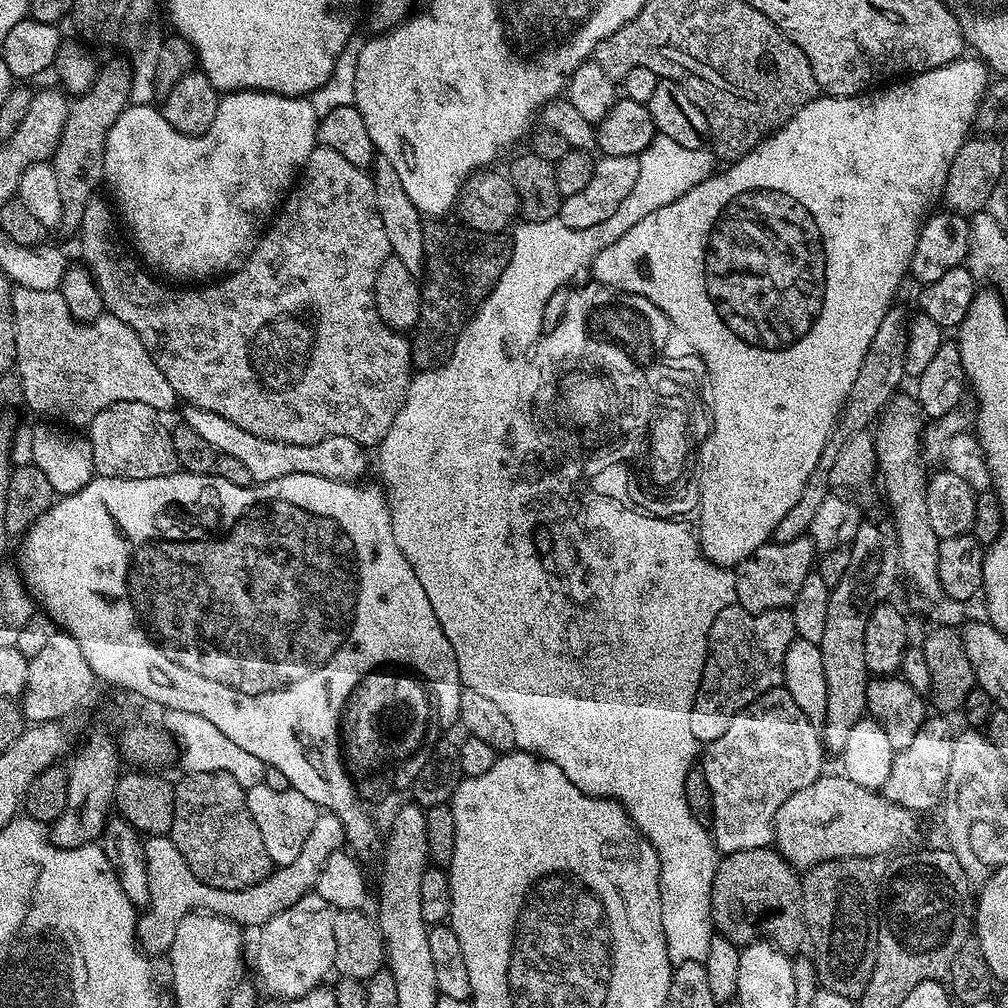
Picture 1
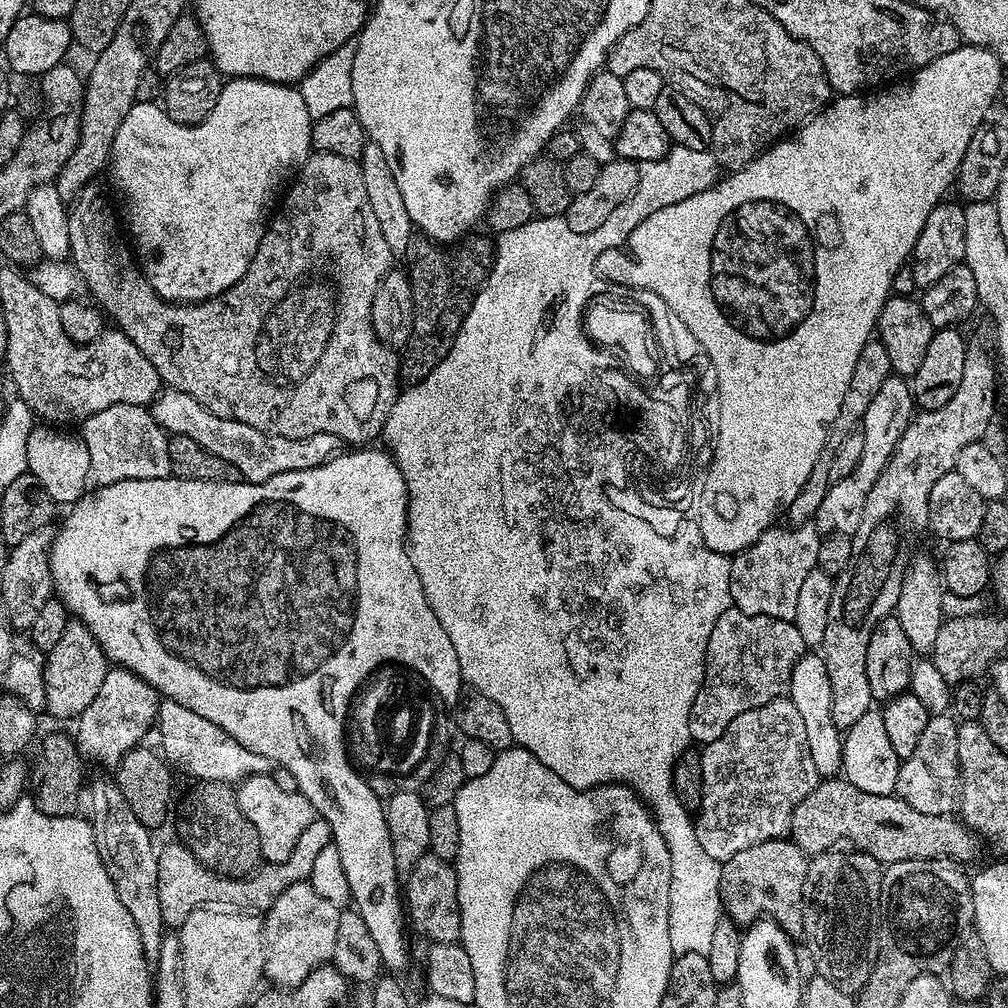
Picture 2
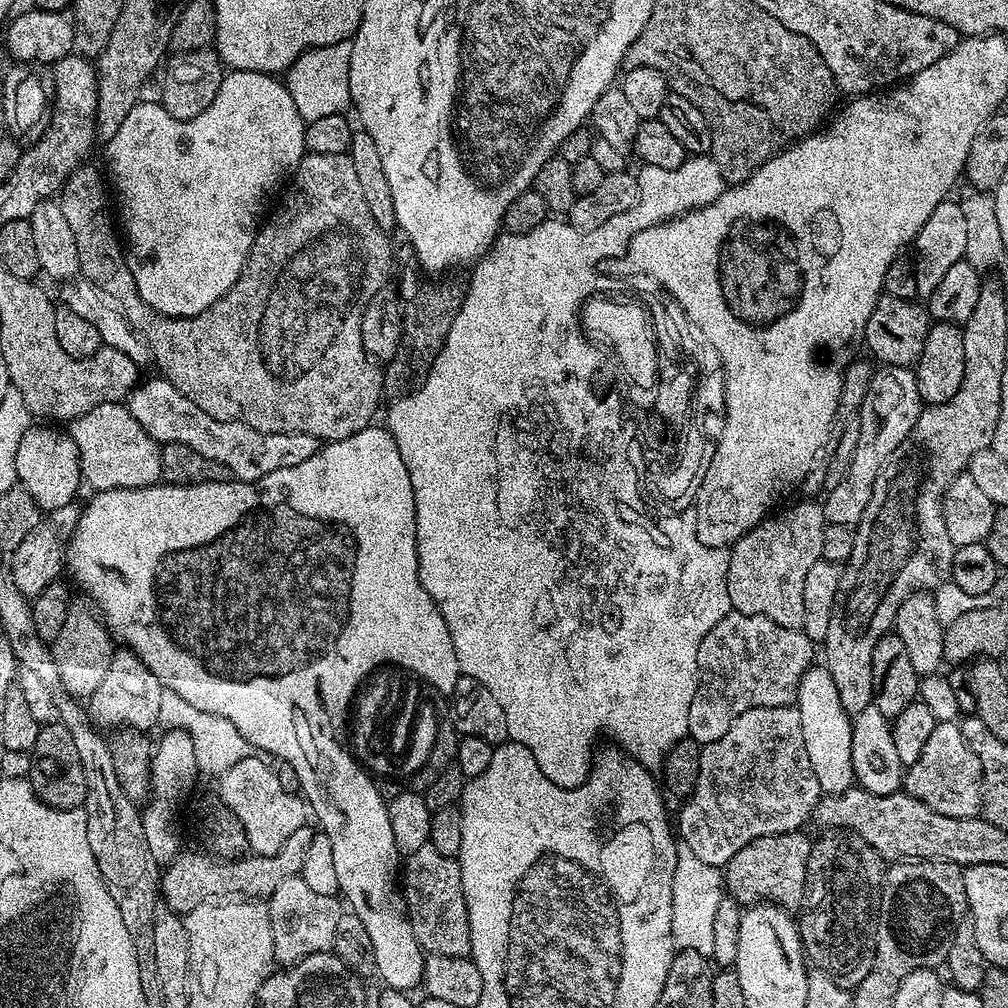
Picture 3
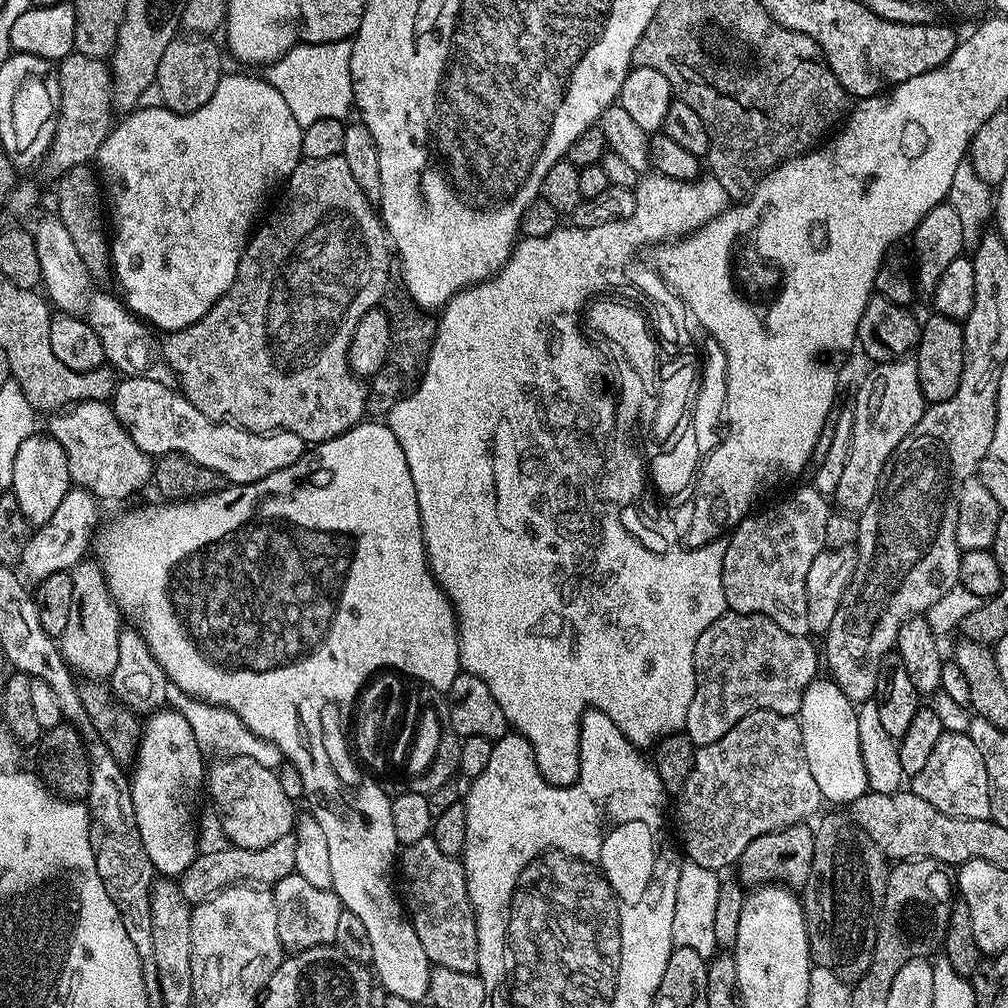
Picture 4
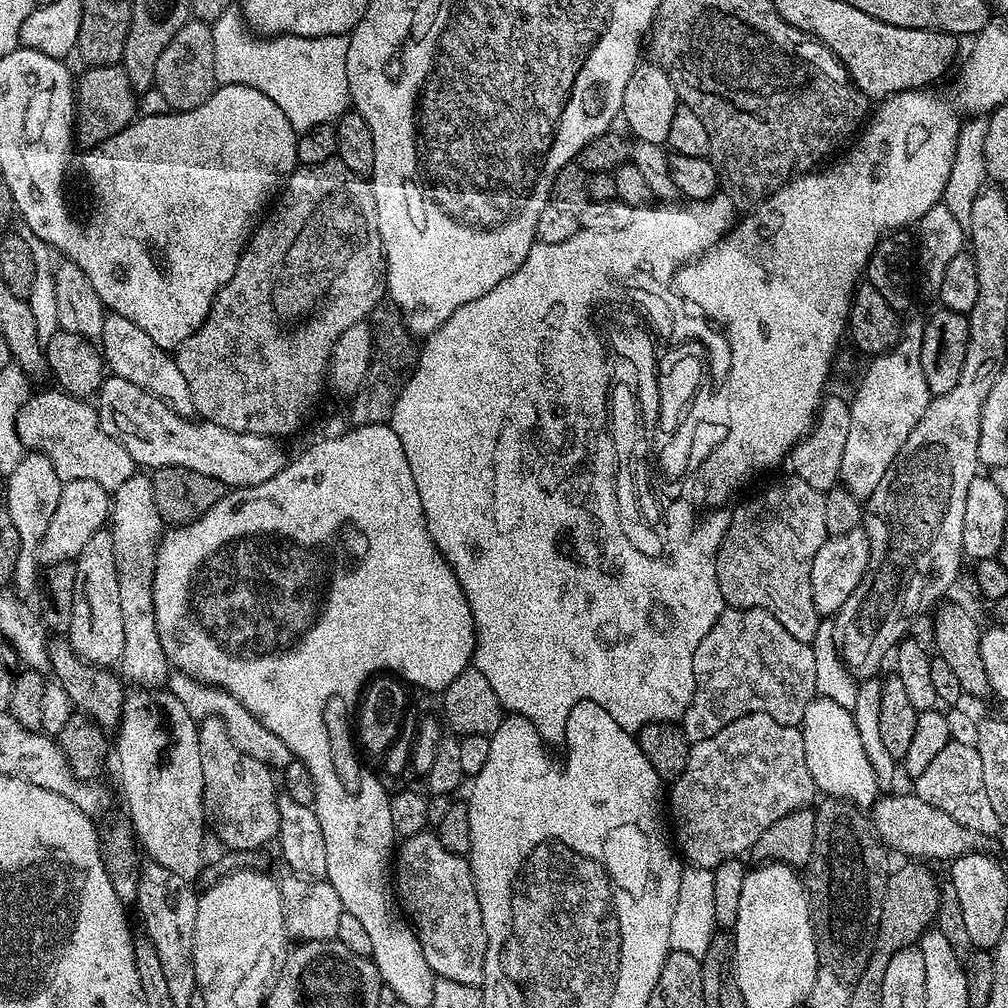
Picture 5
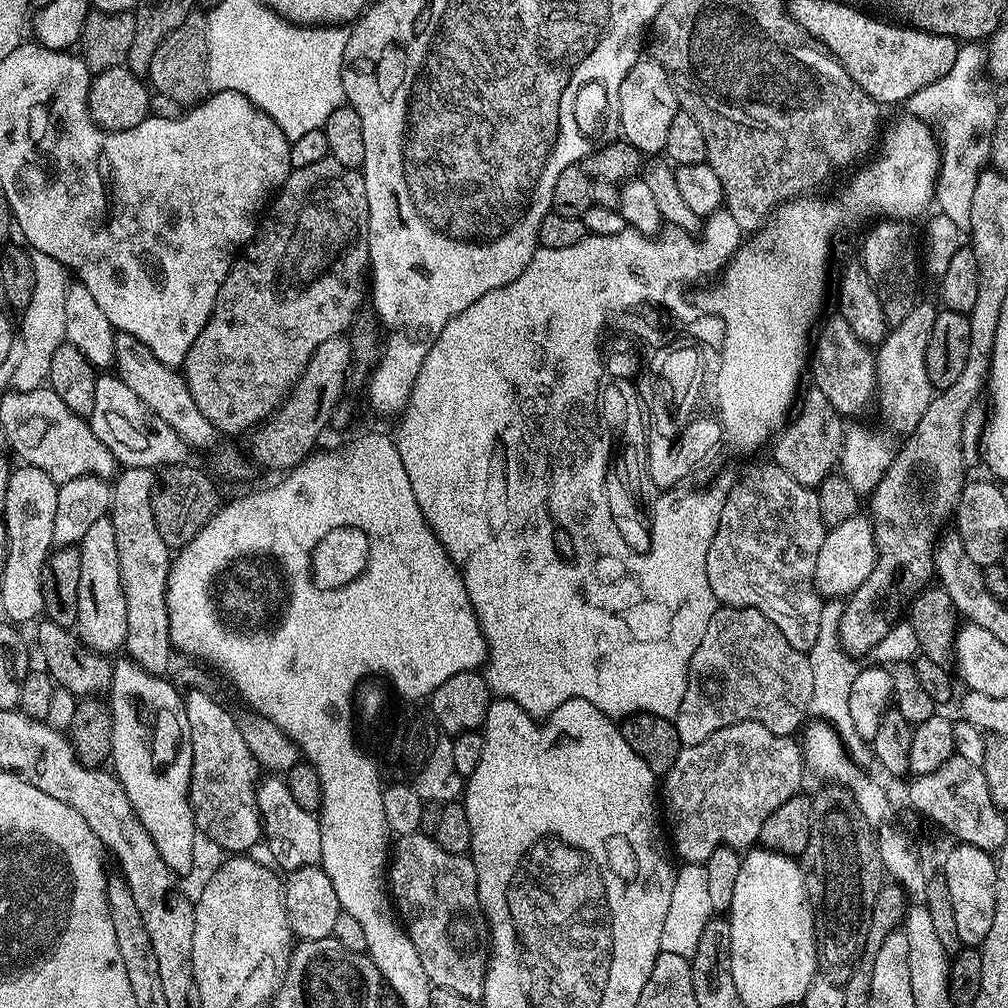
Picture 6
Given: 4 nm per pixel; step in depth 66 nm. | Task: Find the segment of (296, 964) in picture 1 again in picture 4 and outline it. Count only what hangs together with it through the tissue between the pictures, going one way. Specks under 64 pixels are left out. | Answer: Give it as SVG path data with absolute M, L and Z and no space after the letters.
M295 871L271 885L270 891L274 898L274 910L278 910L278 938L285 953L301 952L323 944L335 945L342 905L331 888L318 889Z

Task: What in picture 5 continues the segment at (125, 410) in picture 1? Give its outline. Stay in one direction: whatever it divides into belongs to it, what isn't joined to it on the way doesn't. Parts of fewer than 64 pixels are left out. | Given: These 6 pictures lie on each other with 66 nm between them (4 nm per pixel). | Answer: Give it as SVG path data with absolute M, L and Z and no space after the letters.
M63 390L29 395L16 415L16 433L25 449L40 452L54 466L61 482L86 478L98 482L109 494L126 478L137 475L138 466L122 442L118 442L100 424L100 414L87 399L69 396Z

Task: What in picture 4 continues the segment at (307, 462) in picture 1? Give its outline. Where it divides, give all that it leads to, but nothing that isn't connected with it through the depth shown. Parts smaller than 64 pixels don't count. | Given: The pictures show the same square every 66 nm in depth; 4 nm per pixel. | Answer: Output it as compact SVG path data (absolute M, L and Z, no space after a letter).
M129 376L121 379L116 385L115 392L113 392L110 397L110 403L112 405L112 412L118 418L118 422L127 428L130 438L134 438L138 450L142 450L147 456L153 458L170 455L185 456L188 460L198 462L198 466L206 466L210 470L222 474L228 484L253 484L254 482L258 482L262 478L266 478L270 474L274 474L286 466L294 466L294 462L298 462L298 458L304 455L306 451L306 441L302 438L298 438L298 434L294 434L293 432L251 432L245 428L239 428L237 424L219 424L218 422L214 422L210 418L206 418L206 414L202 414L202 410L195 408L195 406L193 406L183 394L177 391L175 387L168 387L160 382L151 381L148 377Z

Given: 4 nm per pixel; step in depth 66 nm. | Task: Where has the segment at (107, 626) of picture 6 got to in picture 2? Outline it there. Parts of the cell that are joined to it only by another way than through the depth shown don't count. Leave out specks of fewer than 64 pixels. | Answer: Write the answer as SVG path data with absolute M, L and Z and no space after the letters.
M69 622L66 634L62 634L62 639L58 642L58 646L54 646L54 650L47 652L42 664L46 712L57 716L60 720L71 721L73 718L78 718L82 710L86 710L86 706L94 702L102 686L102 678L106 678L109 667L110 661L98 646L94 634L90 634L85 624Z

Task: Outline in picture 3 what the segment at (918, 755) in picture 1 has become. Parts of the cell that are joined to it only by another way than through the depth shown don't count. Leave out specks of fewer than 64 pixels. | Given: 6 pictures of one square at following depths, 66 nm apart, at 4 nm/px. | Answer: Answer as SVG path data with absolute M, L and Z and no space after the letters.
M941 720L934 726L934 734L922 749L918 762L907 765L902 776L902 788L907 795L921 800L930 810L946 814L950 818L976 816L982 808L982 785L984 771L978 756L966 742L956 720Z

